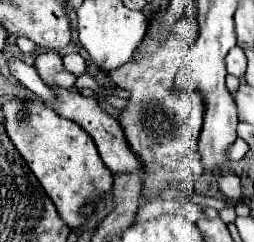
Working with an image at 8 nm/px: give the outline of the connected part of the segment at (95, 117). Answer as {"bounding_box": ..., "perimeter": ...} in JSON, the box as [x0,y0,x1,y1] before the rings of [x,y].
{"bounding_box":[51,88,141,174],"perimeter":[[[53,88],[55,92],[55,104],[51,104],[51,108],[63,116],[63,118],[69,118],[73,122],[77,122],[83,130],[87,130],[91,134],[91,138],[95,140],[97,144],[97,150],[99,150],[99,156],[103,160],[103,164],[111,170],[111,172],[137,172],[141,174],[141,160],[129,150],[127,146],[127,140],[123,136],[123,128],[119,126],[119,122],[115,118],[111,118],[101,106],[97,100],[93,98],[85,98],[81,96],[77,90],[65,90],[65,88]]]}

